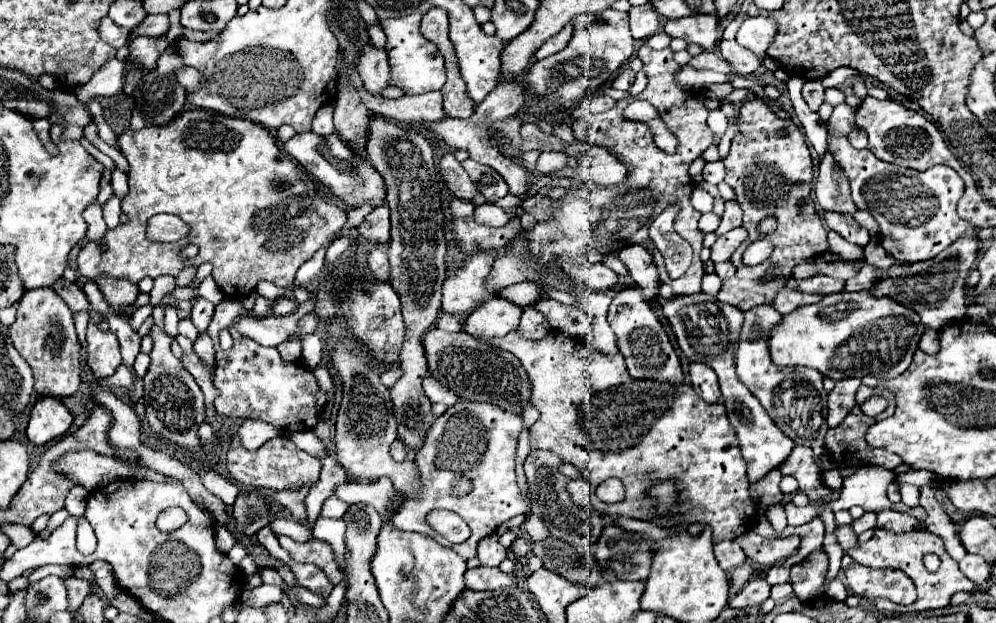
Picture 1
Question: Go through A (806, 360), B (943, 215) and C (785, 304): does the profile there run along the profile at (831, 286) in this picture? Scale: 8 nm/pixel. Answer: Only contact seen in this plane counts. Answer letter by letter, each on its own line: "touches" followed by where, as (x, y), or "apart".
A: touches (833, 293)
B: apart
C: touches (814, 293)

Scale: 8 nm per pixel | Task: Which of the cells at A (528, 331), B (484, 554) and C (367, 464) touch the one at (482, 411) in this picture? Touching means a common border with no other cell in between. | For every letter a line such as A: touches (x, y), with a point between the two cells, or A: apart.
A: apart
B: touches (482, 540)
C: touches (420, 481)

